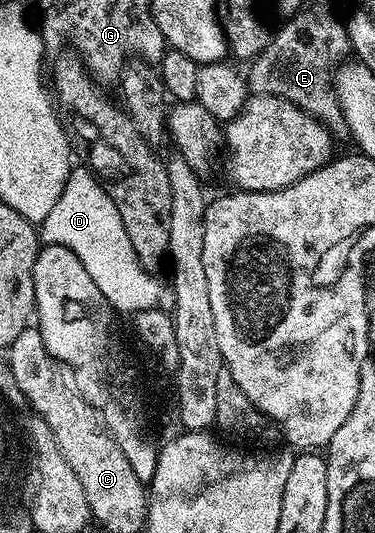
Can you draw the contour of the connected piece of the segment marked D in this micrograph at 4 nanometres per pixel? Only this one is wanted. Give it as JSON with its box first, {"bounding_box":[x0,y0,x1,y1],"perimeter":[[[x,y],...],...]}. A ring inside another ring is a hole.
{"bounding_box":[40,166,162,313],"perimeter":[[[75,166],[66,178],[64,193],[60,193],[52,213],[40,224],[40,239],[43,244],[55,243],[72,249],[115,312],[133,313],[159,306],[162,291],[150,276],[153,274],[136,257],[136,249],[128,241],[128,229],[120,221],[120,209],[116,209],[94,172],[85,166]]]}

